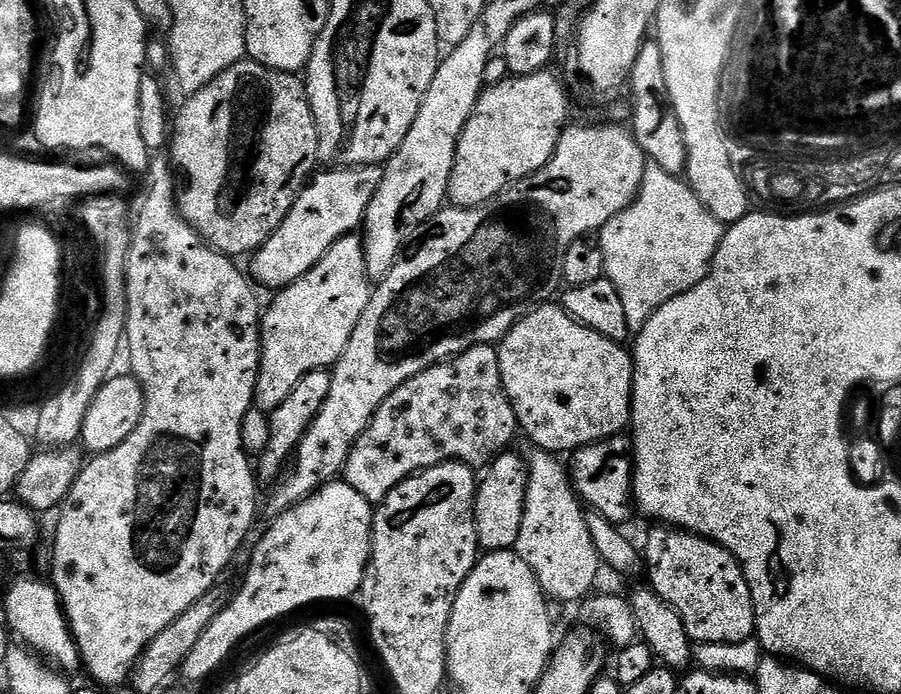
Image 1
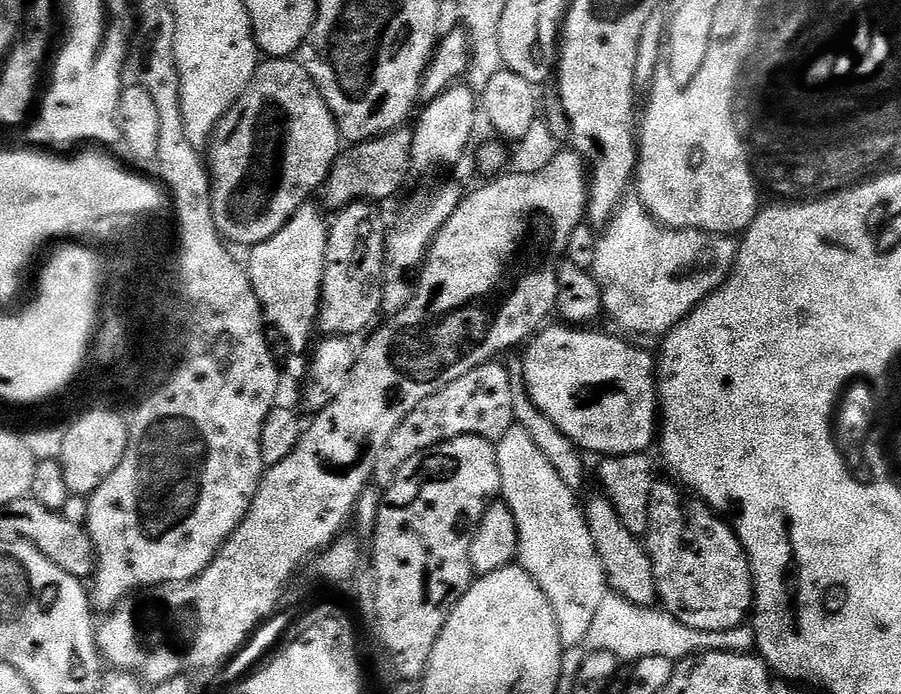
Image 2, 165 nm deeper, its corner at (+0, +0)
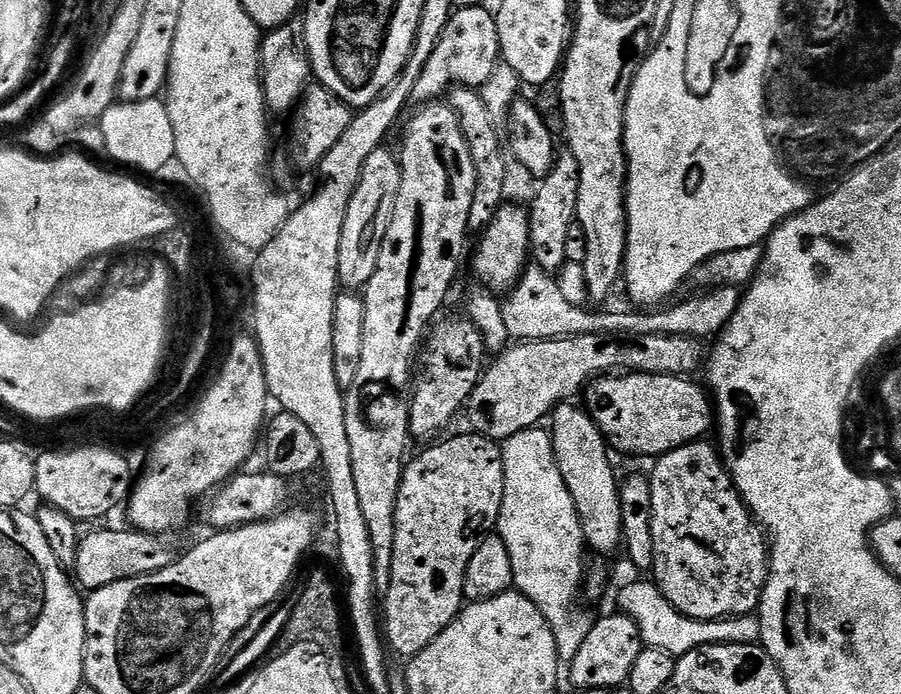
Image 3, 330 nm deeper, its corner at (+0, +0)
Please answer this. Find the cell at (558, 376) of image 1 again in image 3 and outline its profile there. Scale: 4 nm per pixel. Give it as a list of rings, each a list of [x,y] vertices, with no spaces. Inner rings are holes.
[[[625,372],[597,376],[582,393],[583,407],[594,418],[609,449],[628,456],[659,458],[707,437],[714,428],[714,405],[709,393],[688,376]]]

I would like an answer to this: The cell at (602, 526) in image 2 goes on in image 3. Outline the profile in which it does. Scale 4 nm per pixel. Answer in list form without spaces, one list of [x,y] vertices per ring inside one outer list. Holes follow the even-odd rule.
[[[565,402],[557,404],[552,409],[550,417],[550,431],[554,458],[558,470],[562,474],[562,482],[566,482],[566,490],[570,490],[570,498],[574,498],[574,510],[578,510],[578,518],[582,526],[584,543],[600,556],[612,556],[621,551],[624,542],[622,530],[622,502],[620,501],[620,480],[616,476],[616,468],[612,465],[608,441],[594,422],[594,418],[579,403]]]

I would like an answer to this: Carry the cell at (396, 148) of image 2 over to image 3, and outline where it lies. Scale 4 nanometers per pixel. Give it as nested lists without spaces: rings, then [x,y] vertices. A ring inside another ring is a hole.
[[[456,8],[453,11],[446,30],[442,30],[442,38],[438,38],[438,46],[434,46],[434,52],[430,54],[430,60],[426,62],[418,82],[414,82],[413,101],[439,101],[456,85],[478,90],[501,64],[496,17],[486,8]]]

